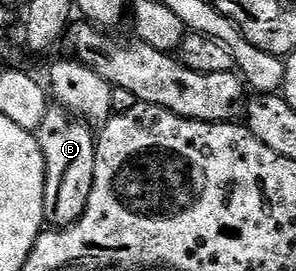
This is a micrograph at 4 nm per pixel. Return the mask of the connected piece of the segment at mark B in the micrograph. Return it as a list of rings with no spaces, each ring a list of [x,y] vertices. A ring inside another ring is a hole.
[[[58,106],[48,107],[45,118],[37,130],[37,135],[41,154],[45,158],[45,214],[43,218],[52,229],[67,228],[78,222],[81,214],[85,214],[89,190],[93,190],[97,136],[78,116],[73,116],[67,109]]]

